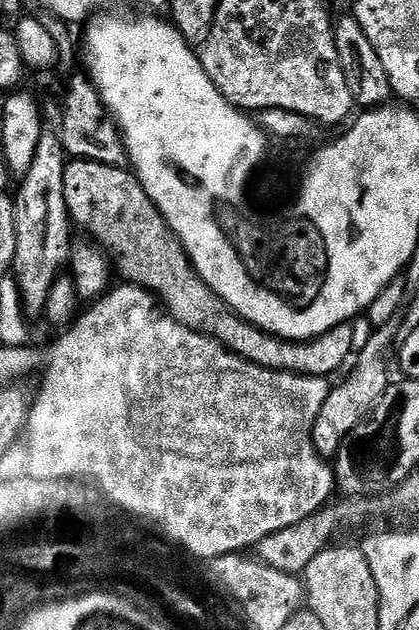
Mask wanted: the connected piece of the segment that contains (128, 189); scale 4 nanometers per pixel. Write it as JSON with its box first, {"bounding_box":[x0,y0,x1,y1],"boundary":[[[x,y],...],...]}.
{"bounding_box":[65,158,356,379],"boundary":[[[76,158],[65,168],[65,204],[76,227],[87,230],[86,237],[102,248],[113,263],[113,270],[124,283],[139,286],[154,294],[173,320],[185,328],[220,342],[231,353],[266,370],[284,370],[330,379],[343,365],[348,365],[356,349],[356,327],[342,322],[307,342],[288,342],[275,334],[246,322],[236,310],[231,310],[201,280],[191,265],[191,258],[179,243],[179,237],[169,228],[161,212],[149,200],[145,188],[130,169],[110,166],[93,160]]]}

